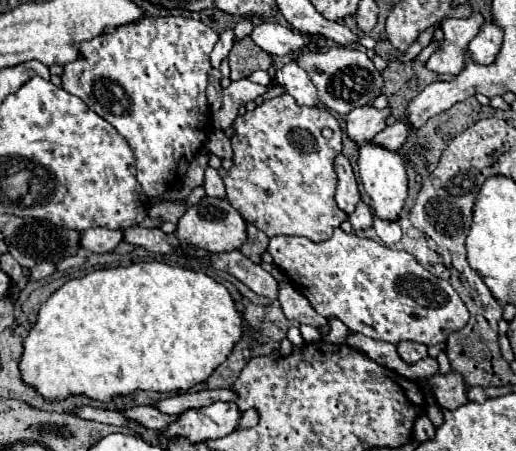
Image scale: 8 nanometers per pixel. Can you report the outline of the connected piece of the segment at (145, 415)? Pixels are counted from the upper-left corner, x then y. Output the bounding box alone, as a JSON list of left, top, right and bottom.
[121,407,177,431]

